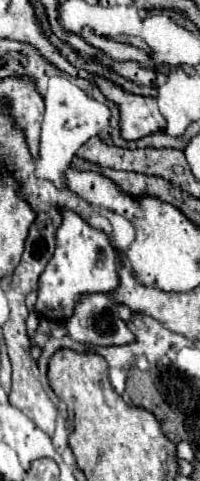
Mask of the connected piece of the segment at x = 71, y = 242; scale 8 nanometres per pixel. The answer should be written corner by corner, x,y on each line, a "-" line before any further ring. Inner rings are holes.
61,208
61,216
63,220
55,234
55,254
39,276
39,298
35,304
35,312
53,322
67,322
83,294
111,294
119,286
119,252
109,236
89,226
77,212
69,208

